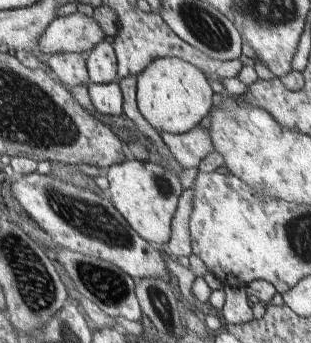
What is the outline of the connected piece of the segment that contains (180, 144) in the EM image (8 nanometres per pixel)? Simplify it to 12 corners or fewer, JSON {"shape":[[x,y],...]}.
{"shape":[[210,129],[159,133],[183,169],[202,163],[214,147]]}

